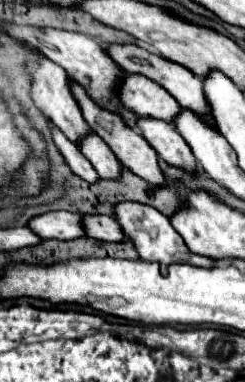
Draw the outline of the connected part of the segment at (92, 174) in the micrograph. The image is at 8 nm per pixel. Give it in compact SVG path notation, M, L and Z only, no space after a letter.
M51 125L51 129L53 129L53 139L55 139L55 145L59 147L59 151L61 151L61 155L65 157L65 161L69 163L69 167L71 167L71 171L75 173L75 175L79 175L81 179L85 179L87 183L97 183L99 181L99 177L97 177L97 171L93 169L93 165L87 161L87 157L55 127L55 125Z

